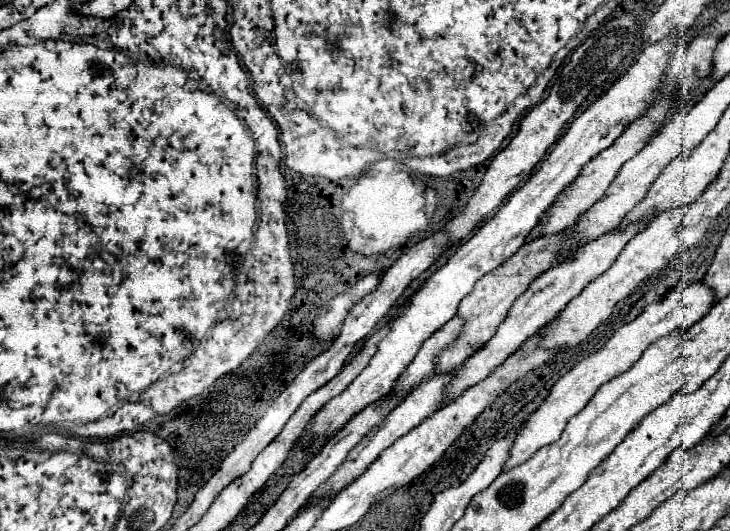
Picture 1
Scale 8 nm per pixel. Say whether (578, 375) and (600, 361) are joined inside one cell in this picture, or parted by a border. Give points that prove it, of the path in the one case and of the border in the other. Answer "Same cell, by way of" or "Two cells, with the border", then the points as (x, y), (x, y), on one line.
Same cell, by way of (588, 369)

